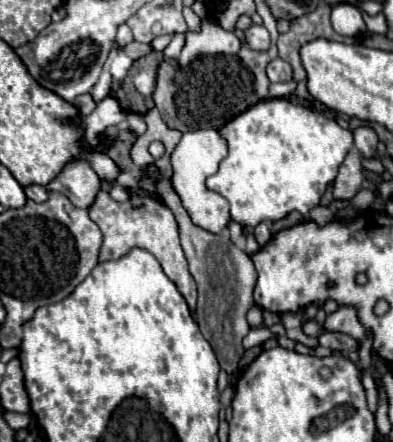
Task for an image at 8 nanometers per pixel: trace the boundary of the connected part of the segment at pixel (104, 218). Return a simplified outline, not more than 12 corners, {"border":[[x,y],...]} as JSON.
{"border":[[99,192],[89,216],[103,234],[99,260],[131,248],[161,262],[195,314],[197,286],[163,202]]}

